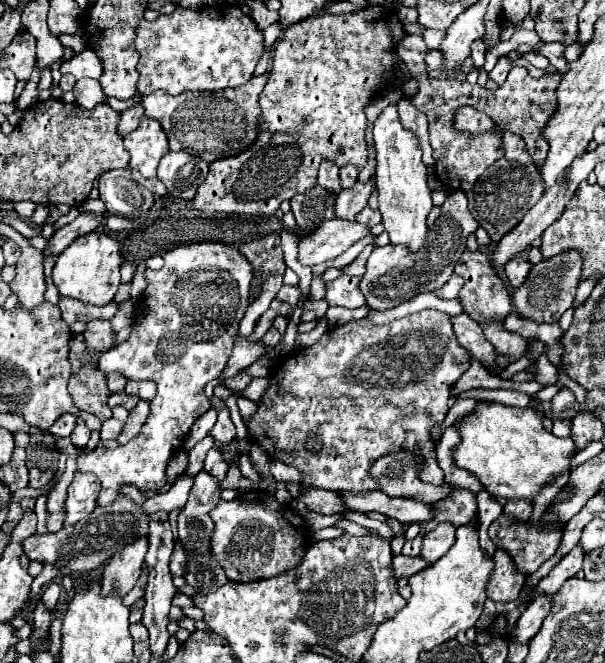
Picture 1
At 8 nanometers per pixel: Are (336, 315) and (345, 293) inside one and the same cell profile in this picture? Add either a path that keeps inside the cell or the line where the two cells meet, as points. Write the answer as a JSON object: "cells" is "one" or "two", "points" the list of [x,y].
{"cells":"two","points":[[330,306],[340,306],[354,310],[366,305]]}

